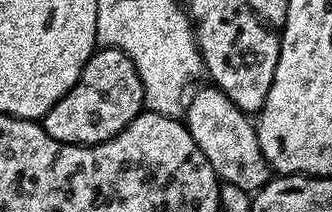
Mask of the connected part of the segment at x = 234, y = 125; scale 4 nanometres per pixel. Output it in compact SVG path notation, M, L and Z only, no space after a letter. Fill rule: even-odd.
M196 87L185 104L185 123L193 142L197 142L201 154L205 154L223 184L232 184L237 190L252 194L259 192L273 179L273 173L265 154L261 154L252 117L242 112L220 88L206 87Z

